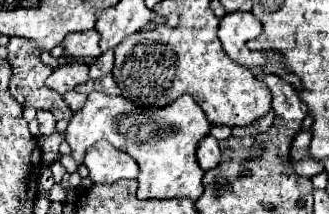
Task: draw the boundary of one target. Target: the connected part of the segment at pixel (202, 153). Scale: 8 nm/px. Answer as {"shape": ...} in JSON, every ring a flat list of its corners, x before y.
{"shape":[[206,136,202,138,202,142,198,144,196,150,196,158,202,170,210,170,220,162,220,148,218,148,218,140,214,136]]}

